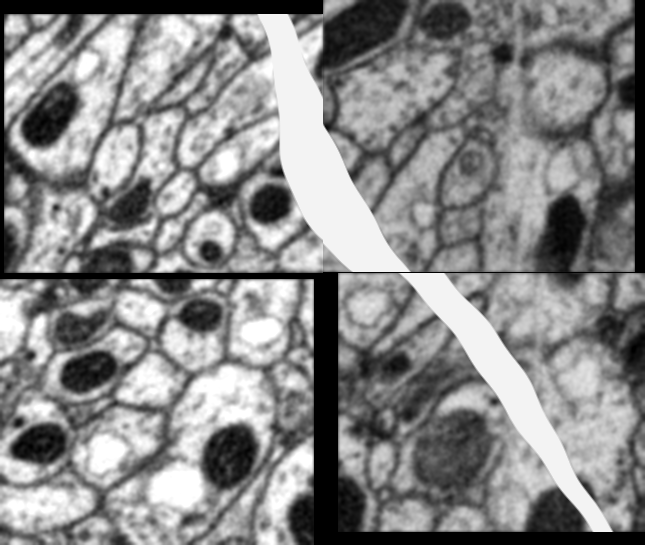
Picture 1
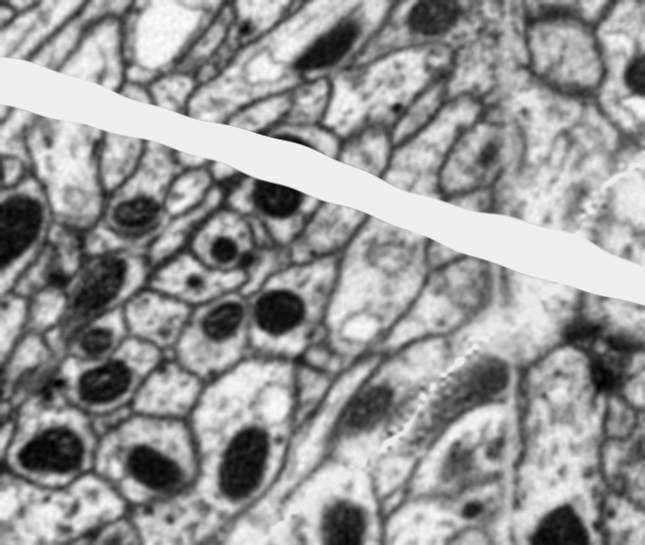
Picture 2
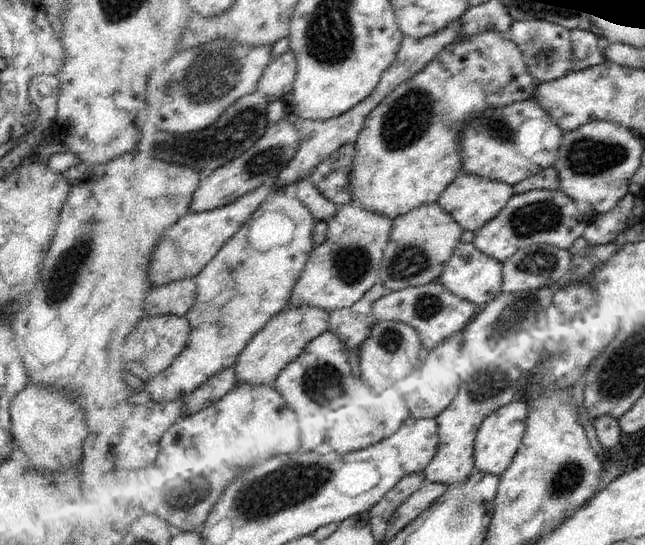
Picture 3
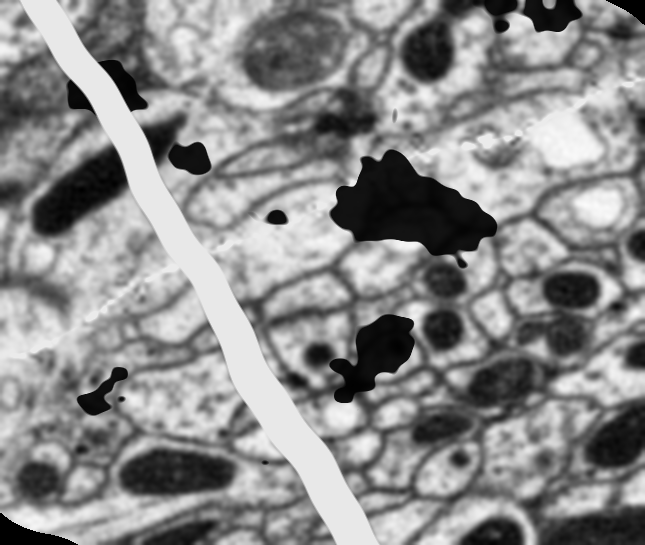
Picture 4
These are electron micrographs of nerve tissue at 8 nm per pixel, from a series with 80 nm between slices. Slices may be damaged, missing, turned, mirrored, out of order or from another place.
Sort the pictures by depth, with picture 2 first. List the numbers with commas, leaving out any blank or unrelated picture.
2, 3, 1, 4

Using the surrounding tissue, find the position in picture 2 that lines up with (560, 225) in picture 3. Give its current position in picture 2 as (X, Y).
(76, 376)

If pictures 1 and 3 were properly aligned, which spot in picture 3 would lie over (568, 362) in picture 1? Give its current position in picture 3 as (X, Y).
(117, 133)

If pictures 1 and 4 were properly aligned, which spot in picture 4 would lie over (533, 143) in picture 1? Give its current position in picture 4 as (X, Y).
(55, 295)

